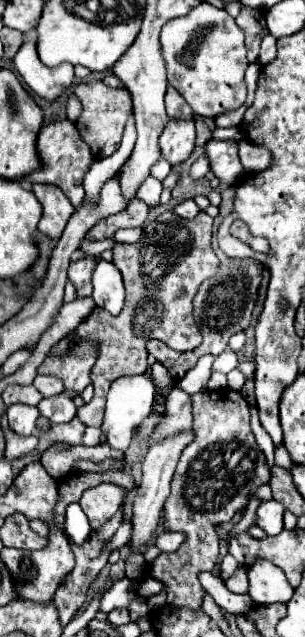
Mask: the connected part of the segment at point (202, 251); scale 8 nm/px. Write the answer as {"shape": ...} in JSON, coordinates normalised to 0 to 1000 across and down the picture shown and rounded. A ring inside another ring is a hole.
{"shape":[[[534,333],[469,358],[456,380],[377,383],[370,414],[390,421],[416,455],[403,490],[357,496],[338,484],[311,484],[252,515],[252,524],[298,531],[325,549],[325,562],[298,581],[311,622],[298,634],[252,644],[252,656],[279,669],[325,672],[338,666],[351,609],[377,593],[469,587],[482,581],[482,534],[534,534],[567,549],[633,549],[659,540],[666,531],[626,490],[633,465],[659,443],[692,436],[718,421],[718,408],[692,389],[692,355],[698,342],[672,333],[652,333],[633,345]]]}

